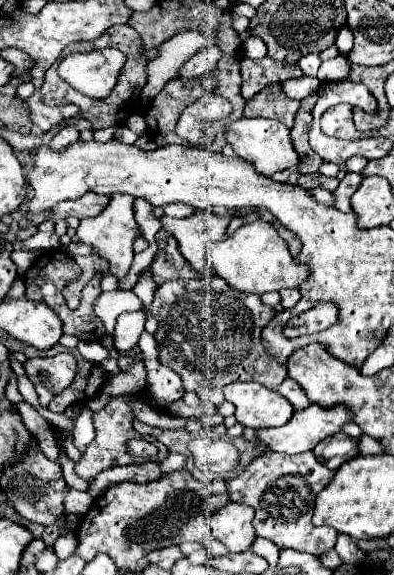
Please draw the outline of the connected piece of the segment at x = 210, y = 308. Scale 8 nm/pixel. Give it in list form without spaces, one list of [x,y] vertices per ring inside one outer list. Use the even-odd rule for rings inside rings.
[[[169,280],[155,290],[151,304],[153,316],[159,320],[155,334],[159,346],[159,362],[183,380],[185,390],[197,392],[209,406],[223,402],[223,386],[237,382],[259,382],[275,390],[285,378],[287,370],[269,352],[259,334],[275,318],[275,308],[265,306],[257,294],[241,294],[225,284],[225,292],[203,292],[209,288],[205,280]]]

